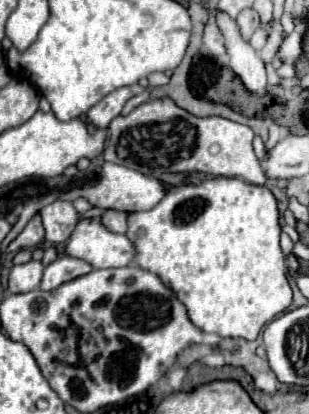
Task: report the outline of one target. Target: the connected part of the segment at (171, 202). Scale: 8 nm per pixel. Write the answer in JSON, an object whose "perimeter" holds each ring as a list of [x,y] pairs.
{"perimeter":[[[212,178],[194,186],[176,186],[152,210],[130,214],[126,236],[136,248],[136,266],[158,274],[186,306],[190,322],[202,332],[256,340],[260,330],[292,302],[280,248],[278,208],[266,186],[252,186],[238,178]]]}

